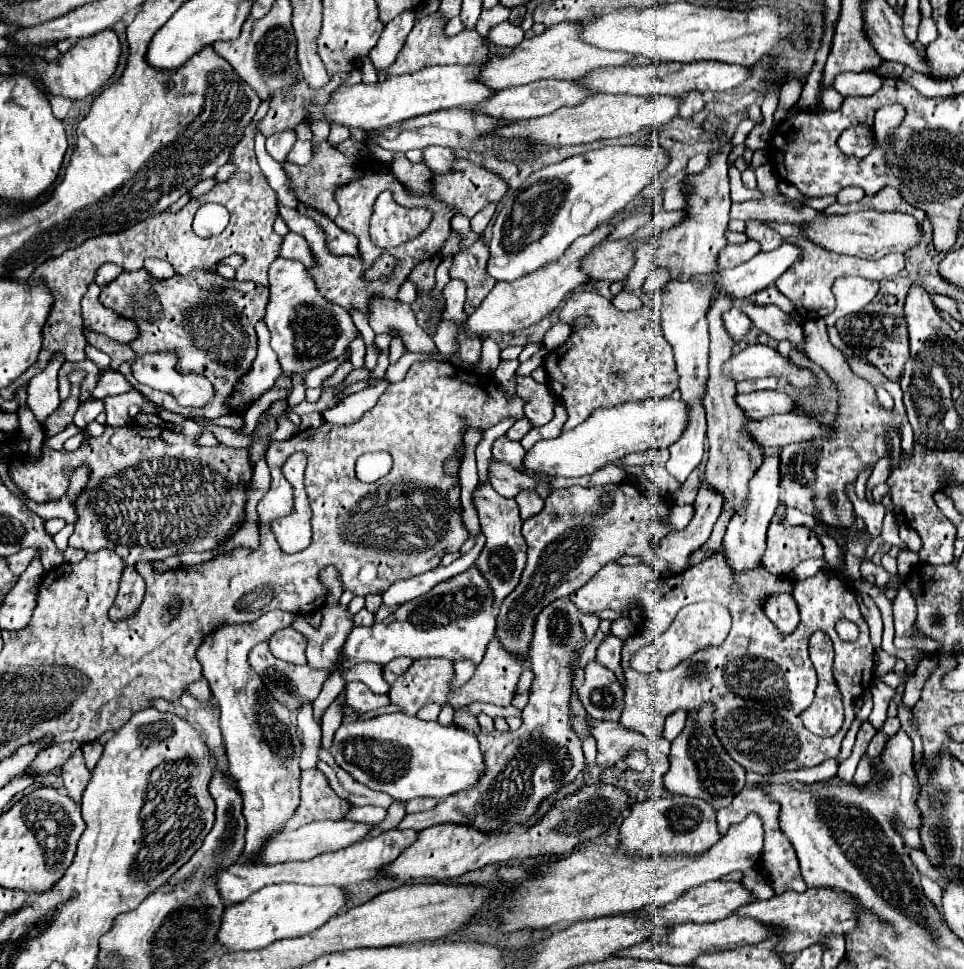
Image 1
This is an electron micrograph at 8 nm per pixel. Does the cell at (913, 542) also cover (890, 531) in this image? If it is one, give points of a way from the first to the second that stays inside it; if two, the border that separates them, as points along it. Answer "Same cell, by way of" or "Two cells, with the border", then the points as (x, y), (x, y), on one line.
Two cells, with the border (900, 524), (899, 537), (901, 537), (901, 541), (903, 541), (903, 543), (907, 545), (908, 549)

